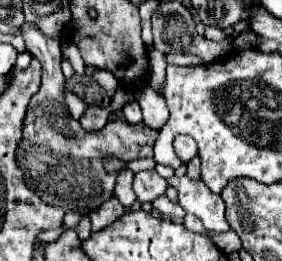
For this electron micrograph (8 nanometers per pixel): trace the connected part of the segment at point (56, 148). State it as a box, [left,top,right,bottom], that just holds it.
[18,23,158,213]

